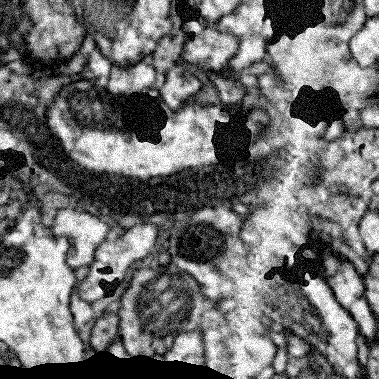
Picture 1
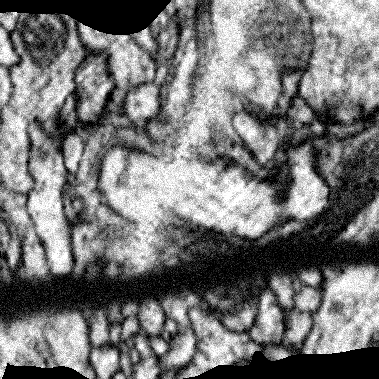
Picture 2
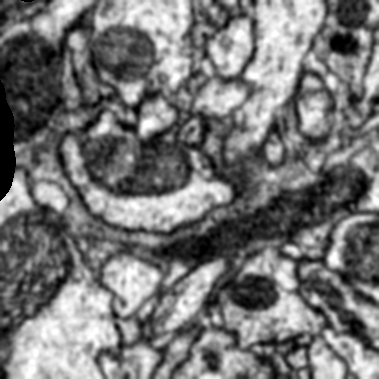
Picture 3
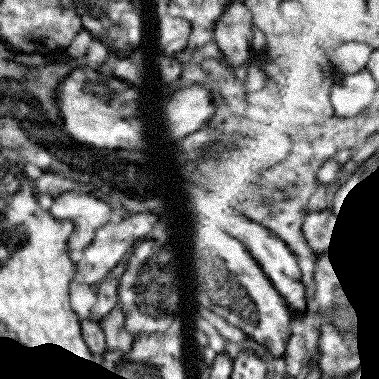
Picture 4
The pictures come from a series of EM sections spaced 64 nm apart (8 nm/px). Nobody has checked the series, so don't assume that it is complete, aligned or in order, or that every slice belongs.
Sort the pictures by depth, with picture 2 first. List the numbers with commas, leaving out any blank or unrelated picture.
2, 4, 1, 3

